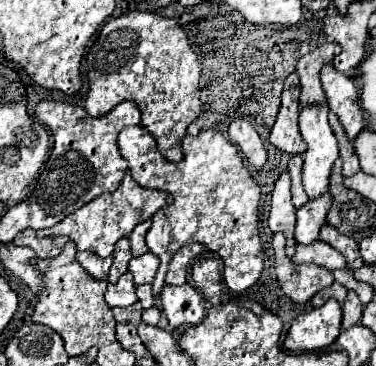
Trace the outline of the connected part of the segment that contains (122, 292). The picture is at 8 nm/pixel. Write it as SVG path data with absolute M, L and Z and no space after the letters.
M124 273L116 285L108 285L106 289L106 303L110 307L130 307L136 301L136 287L132 283L130 273Z

